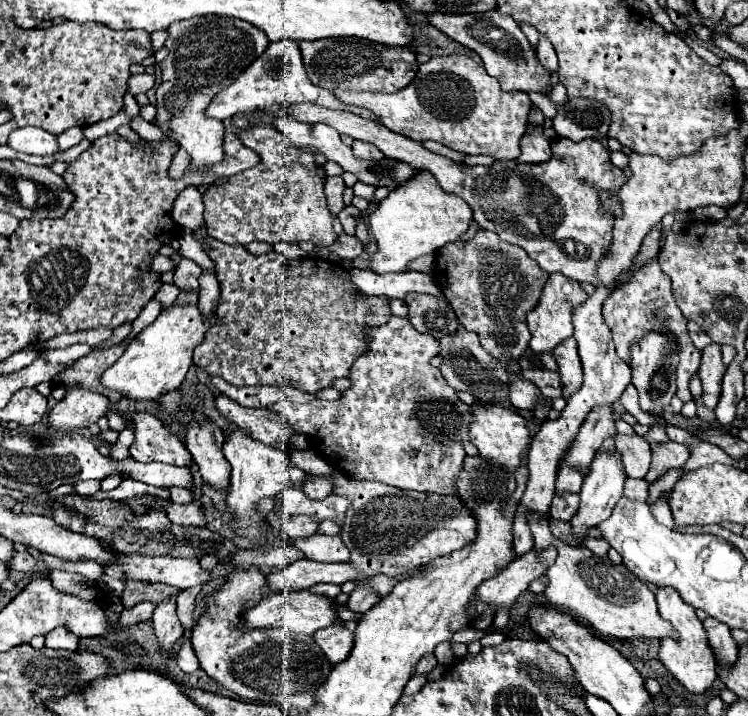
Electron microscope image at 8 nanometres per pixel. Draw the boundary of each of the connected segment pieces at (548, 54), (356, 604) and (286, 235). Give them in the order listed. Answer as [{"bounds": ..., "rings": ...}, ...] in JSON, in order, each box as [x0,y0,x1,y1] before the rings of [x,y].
[{"bounds":[536,35,558,73],"rings":[[[540,35],[538,47],[536,47],[536,57],[538,57],[538,61],[542,63],[542,67],[544,67],[548,73],[558,71],[558,59],[556,59],[554,47],[552,47],[552,45],[548,43],[548,39],[542,37],[542,35]]]},{"bounds":[348,585,382,613],"rings":[[[364,585],[362,587],[356,587],[352,593],[350,593],[350,601],[348,601],[348,609],[350,611],[356,611],[356,613],[366,613],[372,605],[376,605],[382,597],[372,591],[372,589],[366,589]]]},{"bounds":[202,127,338,247],"rings":[[[250,127],[238,133],[238,139],[258,153],[260,161],[254,169],[236,173],[206,189],[202,197],[206,233],[222,243],[242,247],[252,241],[270,245],[280,241],[312,241],[316,247],[330,247],[338,235],[332,229],[332,215],[326,207],[326,173],[314,161],[314,155],[294,147],[274,127]]]}]

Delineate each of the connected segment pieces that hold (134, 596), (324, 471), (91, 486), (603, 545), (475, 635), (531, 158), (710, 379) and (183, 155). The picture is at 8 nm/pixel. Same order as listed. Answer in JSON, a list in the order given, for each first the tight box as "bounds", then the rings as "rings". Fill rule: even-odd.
[{"bounds":[120,580,182,608],"rings":[[[128,580],[125,582],[125,588],[120,601],[124,608],[133,607],[138,601],[150,601],[150,603],[158,605],[162,601],[162,597],[168,597],[170,593],[180,595],[182,591],[180,589],[170,589],[170,585],[162,583],[146,584]]]},{"bounds":[290,449,332,475],"rings":[[[306,449],[306,451],[294,451],[290,453],[290,461],[294,465],[298,465],[304,473],[308,475],[330,475],[332,473],[332,465],[316,451],[316,449]]]},{"bounds":[74,480,100,496],"rings":[[[87,480],[87,481],[76,481],[74,483],[75,492],[84,495],[92,496],[94,493],[100,491],[100,481],[98,480]]]},{"bounds":[583,537,610,557],"rings":[[[587,537],[584,540],[583,544],[587,548],[589,548],[595,555],[598,555],[598,557],[605,556],[610,548],[610,545],[603,538],[596,539],[593,537]]]},{"bounds":[450,627,494,645],"rings":[[[466,627],[464,631],[456,632],[450,642],[468,645],[469,643],[472,643],[472,641],[476,641],[476,639],[482,639],[486,633],[492,633],[492,631],[494,631],[494,629],[488,629],[488,631],[476,631],[476,629],[472,629],[472,627]]]},{"bounds":[518,125,550,163],"rings":[[[538,125],[526,127],[526,133],[520,139],[522,155],[518,161],[522,163],[540,163],[550,159],[550,141],[544,137],[544,129]]]},{"bounds":[698,343,726,409],"rings":[[[710,343],[702,349],[702,363],[698,369],[698,375],[704,385],[702,401],[708,409],[714,409],[721,394],[722,379],[726,367],[722,365],[722,351],[718,343]]]},{"bounds":[169,147,189,179],"rings":[[[181,147],[172,160],[169,176],[172,179],[181,178],[189,163],[188,153],[186,153],[185,149]]]}]

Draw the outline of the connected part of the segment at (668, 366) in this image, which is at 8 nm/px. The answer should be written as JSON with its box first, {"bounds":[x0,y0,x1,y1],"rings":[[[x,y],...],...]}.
{"bounds":[630,333,678,443],"rings":[[[648,333],[644,335],[642,339],[634,341],[630,345],[630,369],[632,369],[632,383],[634,387],[638,389],[638,395],[640,395],[640,407],[652,415],[656,415],[660,419],[658,425],[652,425],[646,441],[650,443],[664,443],[668,441],[668,435],[664,433],[664,417],[660,415],[660,411],[664,407],[670,405],[670,399],[674,397],[676,393],[676,367],[678,367],[678,341],[674,337],[668,337],[668,335],[662,335],[662,333]]]}

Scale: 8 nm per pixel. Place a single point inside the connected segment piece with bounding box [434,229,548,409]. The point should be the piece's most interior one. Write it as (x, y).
(491, 285)

